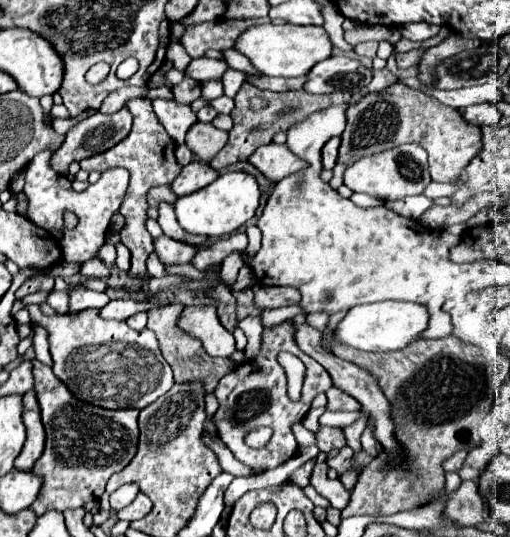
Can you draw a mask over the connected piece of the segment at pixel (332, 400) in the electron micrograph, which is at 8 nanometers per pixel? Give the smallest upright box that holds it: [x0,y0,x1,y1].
[328,387,362,411]

